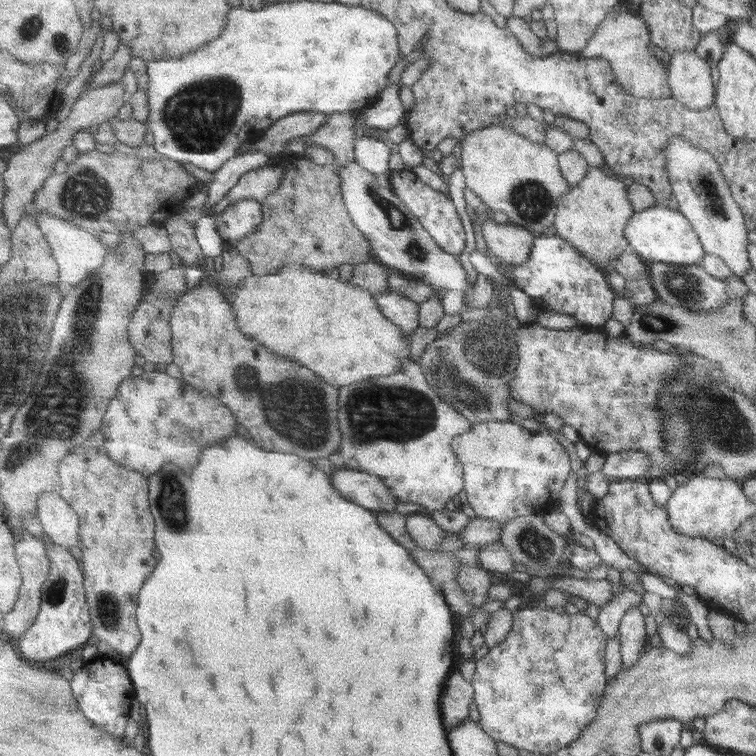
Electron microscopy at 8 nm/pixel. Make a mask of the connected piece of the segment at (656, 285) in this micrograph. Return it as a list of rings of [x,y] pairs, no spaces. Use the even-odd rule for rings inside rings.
[[[647,263],[647,278],[659,301],[683,306],[691,311],[707,313],[725,303],[725,284],[708,276],[697,264]]]

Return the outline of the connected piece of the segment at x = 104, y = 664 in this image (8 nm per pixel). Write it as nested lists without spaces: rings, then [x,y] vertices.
[[[96,657],[94,660],[85,662],[73,673],[71,680],[73,694],[84,715],[89,717],[89,720],[93,720],[97,726],[105,728],[107,732],[123,738],[125,726],[130,722],[129,714],[131,714],[131,704],[136,692],[127,667],[113,662],[108,657]]]

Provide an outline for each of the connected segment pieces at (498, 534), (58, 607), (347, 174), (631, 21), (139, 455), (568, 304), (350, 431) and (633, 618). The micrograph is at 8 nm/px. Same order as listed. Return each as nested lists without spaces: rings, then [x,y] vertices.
[[[477,517],[471,519],[469,526],[457,534],[460,534],[460,538],[466,543],[465,548],[473,547],[478,550],[502,541],[503,523],[505,522],[499,522],[497,519]]]
[[[59,544],[44,546],[51,560],[51,574],[42,590],[41,610],[34,626],[17,641],[17,647],[21,649],[25,658],[35,662],[53,660],[65,652],[79,648],[93,634],[92,617],[84,584],[85,576],[79,555]]]
[[[357,160],[338,170],[341,175],[341,192],[344,193],[349,214],[357,228],[369,239],[372,252],[379,258],[379,262],[404,274],[416,275],[419,282],[429,284],[437,290],[463,292],[465,309],[475,283],[469,280],[469,274],[458,257],[441,248],[408,205],[394,191],[381,188],[377,176],[365,170]]]
[[[618,2],[613,11],[608,15],[599,30],[589,40],[588,46],[583,49],[581,55],[591,59],[595,57],[605,58],[612,66],[616,79],[623,86],[624,91],[635,97],[645,97],[649,100],[657,98],[669,98],[668,70],[663,64],[647,52],[649,44],[649,29],[642,18],[637,18],[625,2]]]
[[[143,371],[125,379],[117,395],[111,399],[109,410],[101,425],[109,455],[127,466],[151,476],[167,462],[175,462],[187,472],[197,466],[201,450],[211,443],[221,443],[237,435],[235,412],[224,401],[215,400],[205,390],[195,390],[183,378],[169,376],[165,372]]]
[[[558,235],[537,237],[531,258],[525,264],[511,264],[511,271],[513,284],[534,298],[539,310],[551,309],[573,315],[579,325],[603,328],[605,322],[613,316],[613,308],[617,308],[617,297],[620,294],[613,291],[606,273]]]
[[[417,361],[405,362],[405,366],[395,374],[373,377],[347,388],[343,386],[340,426],[343,442],[339,454],[346,461],[346,468],[381,477],[400,503],[421,504],[427,511],[433,512],[444,510],[449,500],[463,498],[465,469],[453,451],[452,442],[457,435],[469,432],[473,422],[431,388]]]
[[[633,605],[619,620],[618,633],[621,667],[633,665],[637,661],[641,649],[648,644],[643,619],[638,608]]]

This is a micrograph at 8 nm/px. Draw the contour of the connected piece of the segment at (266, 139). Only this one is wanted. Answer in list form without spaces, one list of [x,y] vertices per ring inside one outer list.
[[[317,111],[293,113],[274,122],[266,133],[252,145],[263,149],[271,158],[282,155],[285,145],[297,136],[313,136],[329,120],[330,114]]]

